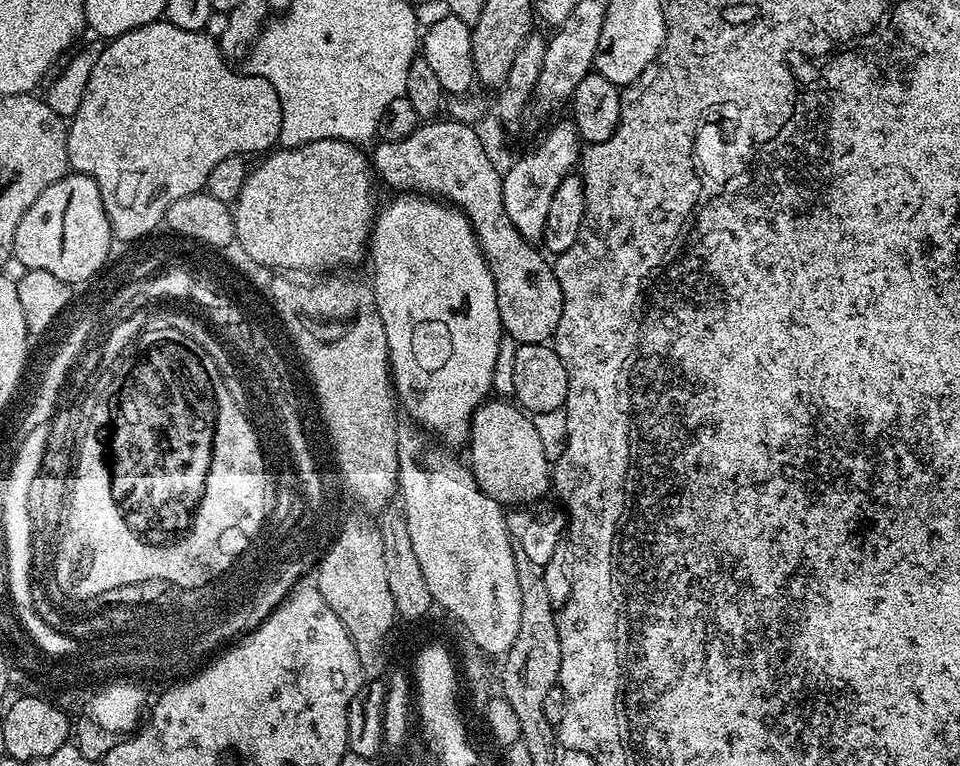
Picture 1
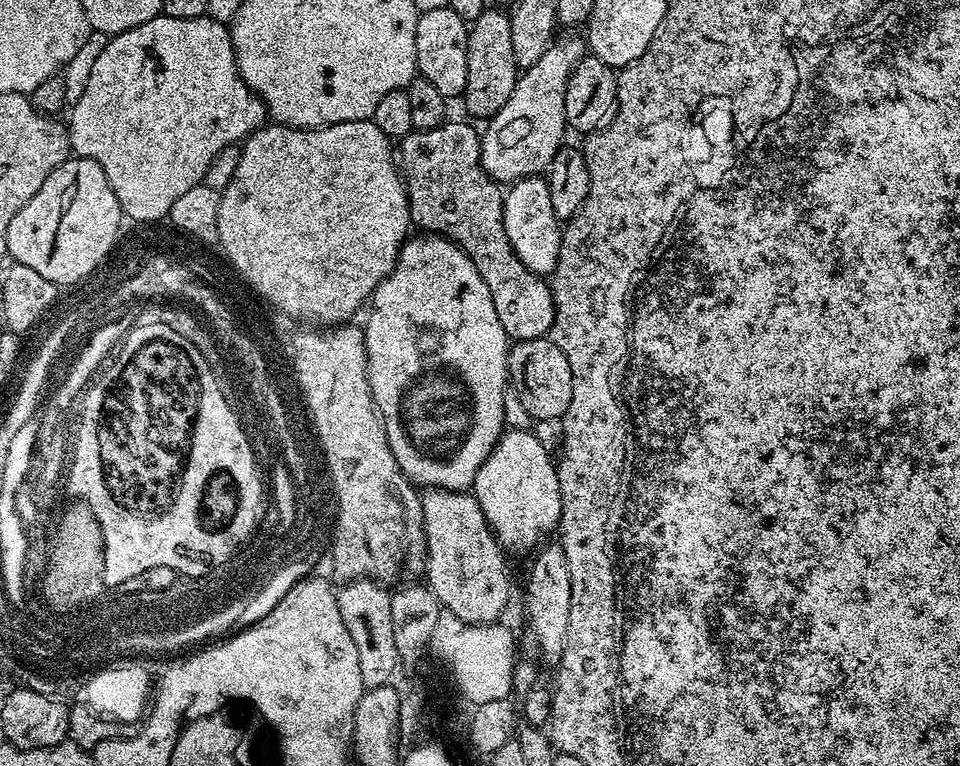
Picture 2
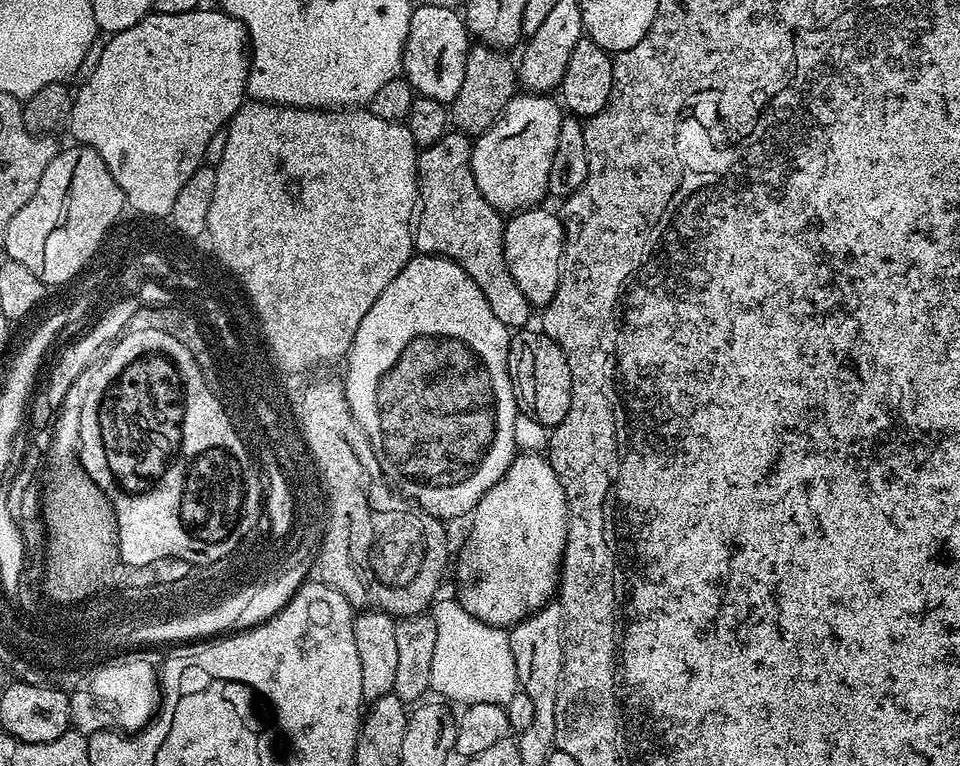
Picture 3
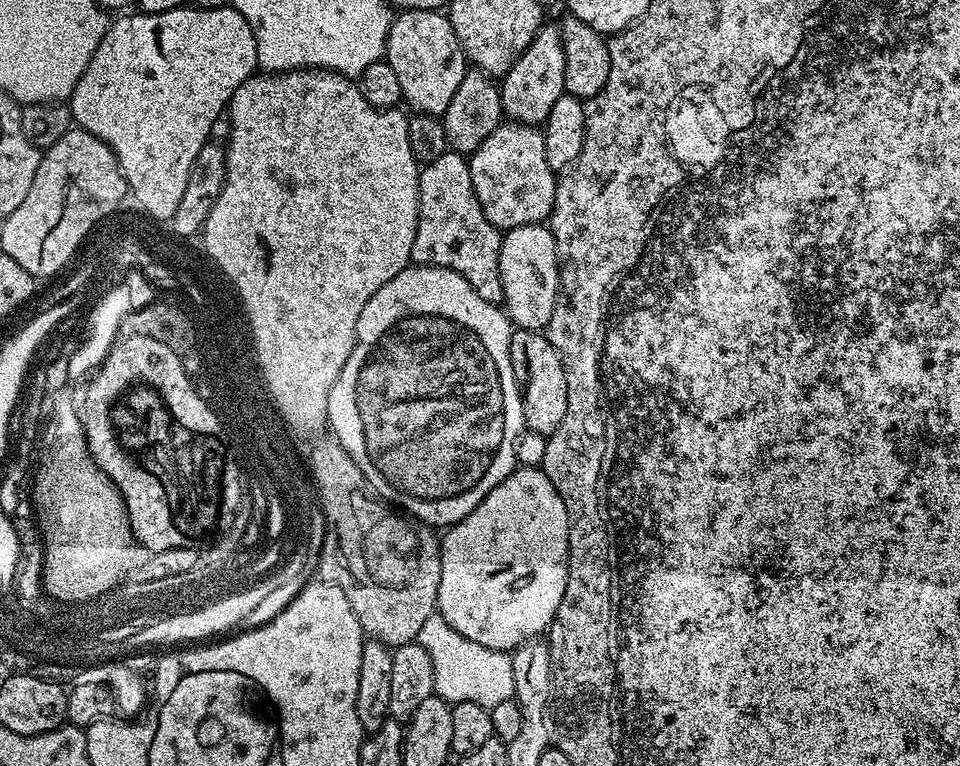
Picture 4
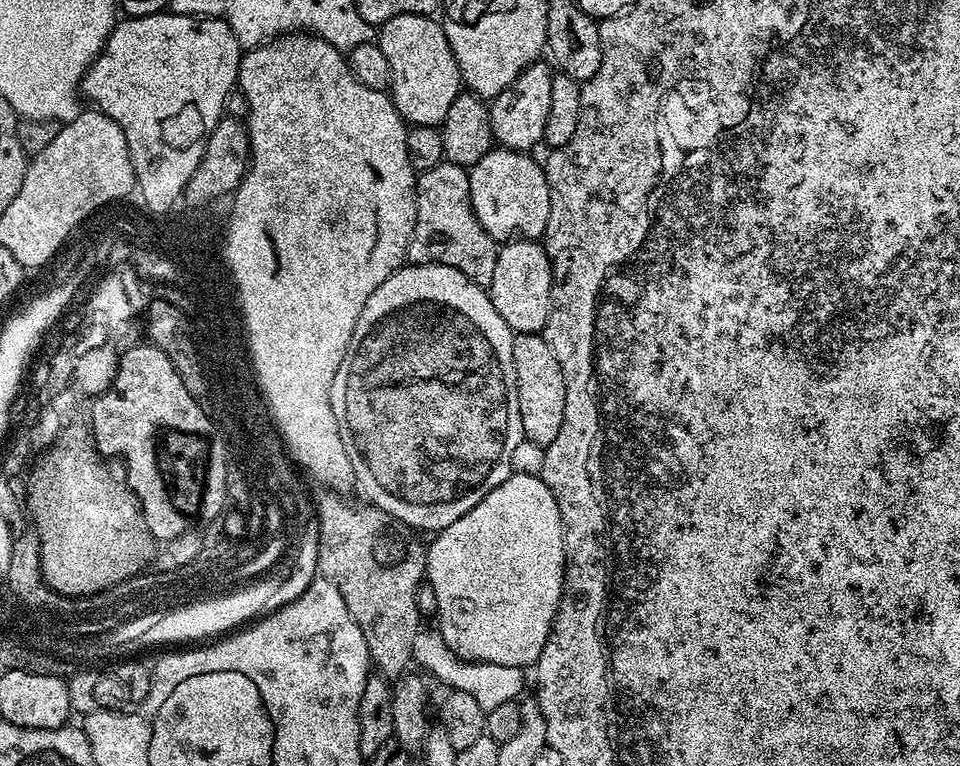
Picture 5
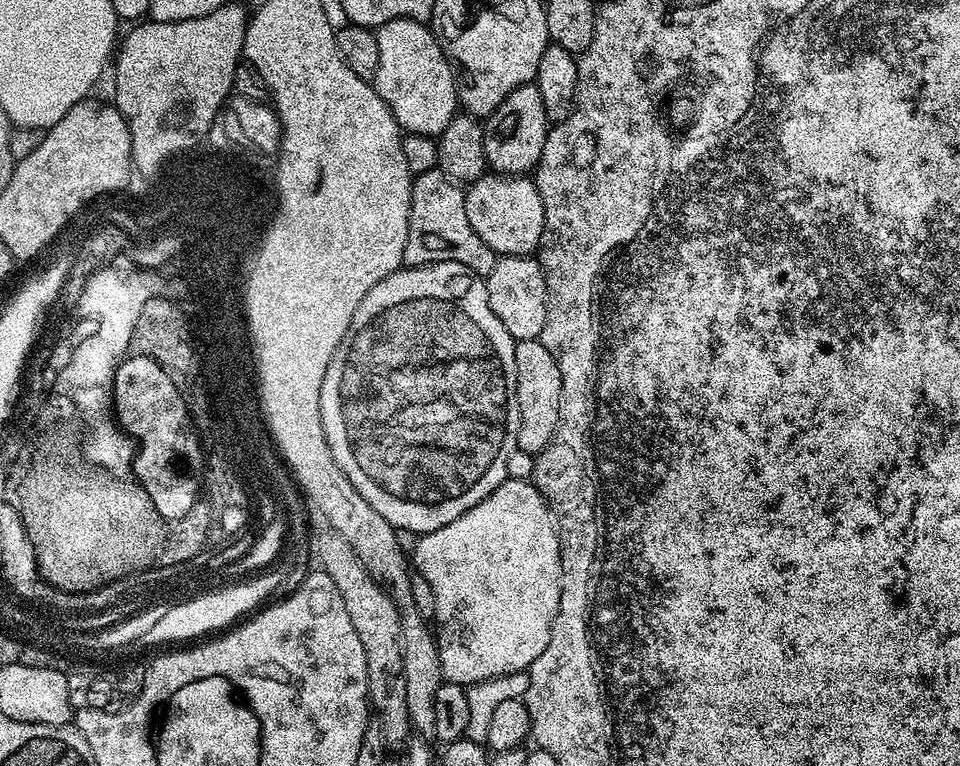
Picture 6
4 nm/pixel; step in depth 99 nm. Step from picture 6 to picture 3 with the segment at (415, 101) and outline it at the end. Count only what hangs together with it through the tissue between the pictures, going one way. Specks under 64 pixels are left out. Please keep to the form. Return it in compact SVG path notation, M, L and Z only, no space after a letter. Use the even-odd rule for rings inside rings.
M444 4L413 7L410 30L404 43L402 76L413 93L451 105L458 94L458 86L462 86L462 74L466 74L469 47L468 25L459 11L455 12Z

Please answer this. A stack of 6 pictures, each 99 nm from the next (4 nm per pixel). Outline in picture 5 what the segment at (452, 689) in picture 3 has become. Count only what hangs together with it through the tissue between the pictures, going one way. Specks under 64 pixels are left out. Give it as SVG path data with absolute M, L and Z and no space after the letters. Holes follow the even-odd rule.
M422 630L414 638L414 650L412 659L425 673L433 672L435 679L446 683L453 690L466 690L474 694L478 706L482 706L485 712L494 710L494 706L502 706L502 702L521 699L520 691L524 688L525 669L514 666L502 666L501 664L480 664L477 660L463 660L454 654L446 646L446 642L440 637L439 631Z

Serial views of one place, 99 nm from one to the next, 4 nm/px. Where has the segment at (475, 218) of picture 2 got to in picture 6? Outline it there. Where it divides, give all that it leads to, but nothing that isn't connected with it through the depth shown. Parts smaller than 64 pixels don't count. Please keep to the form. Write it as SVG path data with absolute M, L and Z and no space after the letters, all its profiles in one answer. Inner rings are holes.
M442 171L427 172L412 181L412 201L408 219L408 237L404 247L404 264L408 268L421 268L424 264L458 262L465 264L477 276L486 278L494 270L497 255L470 226L466 218L465 189L449 180Z

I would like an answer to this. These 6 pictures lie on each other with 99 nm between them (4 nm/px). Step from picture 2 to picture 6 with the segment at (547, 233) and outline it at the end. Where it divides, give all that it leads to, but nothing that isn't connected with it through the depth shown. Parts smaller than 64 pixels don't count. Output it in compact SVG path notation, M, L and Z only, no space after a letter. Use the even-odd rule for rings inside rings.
M502 256L494 270L486 277L490 310L506 326L513 340L539 340L546 326L548 313L548 287L539 259L532 256Z

